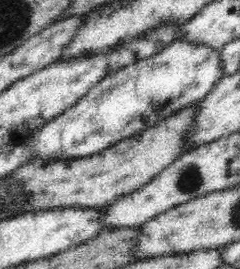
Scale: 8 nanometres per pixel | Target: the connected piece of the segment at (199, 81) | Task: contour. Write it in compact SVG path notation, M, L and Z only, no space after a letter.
M176 38L159 53L97 82L74 106L34 129L23 144L31 150L32 158L68 160L98 154L208 96L224 76L220 55L209 46Z

